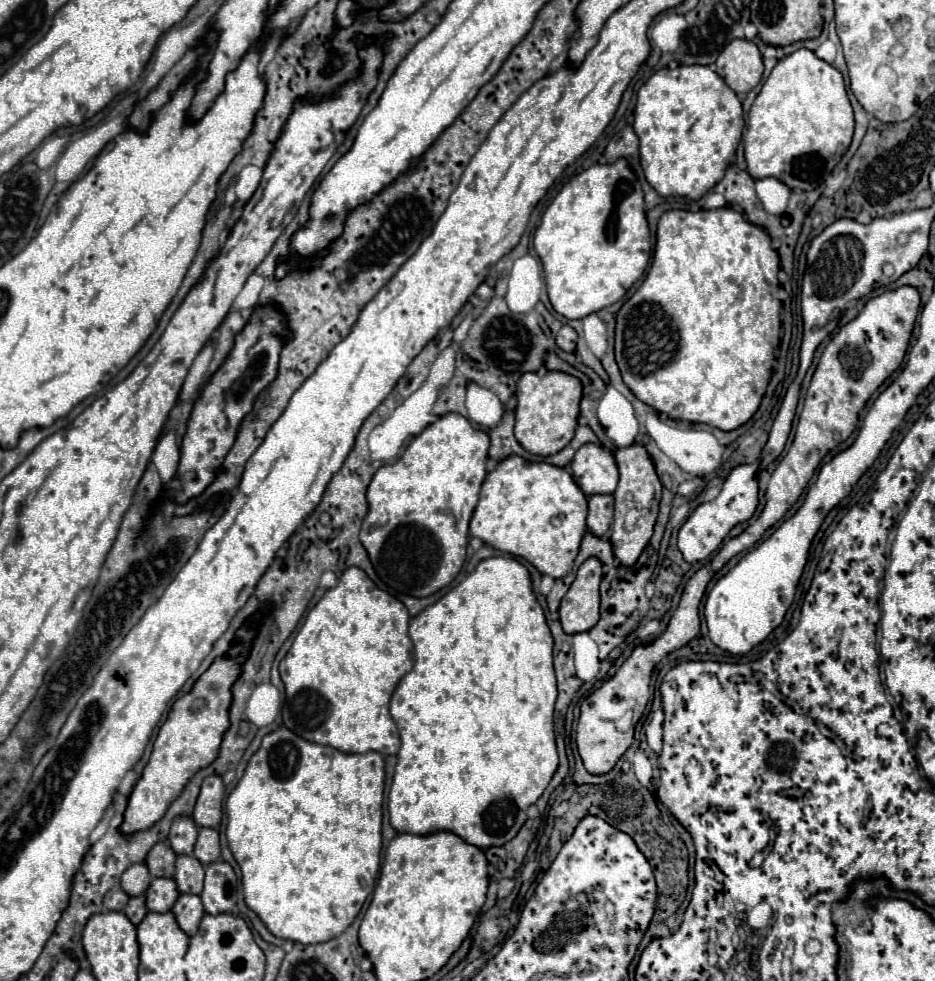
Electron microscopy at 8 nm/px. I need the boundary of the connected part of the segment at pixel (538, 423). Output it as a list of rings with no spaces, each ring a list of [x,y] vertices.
[[[549,371],[547,375],[527,373],[517,383],[517,409],[515,409],[515,437],[521,447],[533,455],[555,455],[569,445],[577,427],[581,401],[581,383],[579,379]]]

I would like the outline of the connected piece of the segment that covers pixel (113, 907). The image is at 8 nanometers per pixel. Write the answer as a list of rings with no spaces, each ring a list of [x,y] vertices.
[[[115,887],[115,889],[111,889],[111,891],[105,895],[103,905],[105,905],[107,911],[123,911],[125,905],[127,905],[127,901],[129,901],[129,895],[127,895],[123,889]]]

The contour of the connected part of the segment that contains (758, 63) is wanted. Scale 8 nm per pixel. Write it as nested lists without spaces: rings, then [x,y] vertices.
[[[731,41],[715,61],[715,71],[735,93],[749,93],[763,75],[761,53],[753,41]]]

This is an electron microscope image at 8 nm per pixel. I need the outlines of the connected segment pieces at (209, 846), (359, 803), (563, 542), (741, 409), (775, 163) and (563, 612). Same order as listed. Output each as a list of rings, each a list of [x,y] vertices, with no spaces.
[[[203,827],[199,829],[199,837],[195,843],[195,857],[199,859],[199,863],[209,865],[213,861],[219,859],[219,833],[215,829]]]
[[[279,727],[277,731],[263,737],[259,751],[249,759],[241,781],[229,793],[225,809],[227,809],[227,841],[229,841],[231,853],[233,853],[237,865],[241,869],[241,885],[243,885],[245,903],[251,911],[257,913],[257,917],[265,923],[265,927],[275,937],[289,939],[289,941],[303,943],[303,945],[313,945],[313,943],[323,943],[323,941],[335,939],[355,921],[365,899],[373,893],[375,879],[377,879],[377,873],[379,873],[381,843],[383,843],[383,839],[381,839],[383,781],[385,781],[385,763],[383,763],[383,757],[375,751],[369,751],[369,753],[363,753],[363,755],[341,753],[333,747],[323,747],[323,745],[305,741],[299,735],[287,731],[287,727]]]
[[[513,455],[503,459],[495,471],[487,473],[471,517],[469,535],[529,561],[543,575],[561,579],[573,569],[581,539],[587,531],[585,519],[587,497],[563,467],[529,463]]]
[[[721,207],[713,211],[667,211],[659,219],[659,229],[657,229],[657,245],[655,245],[649,271],[645,275],[645,280],[641,287],[629,297],[623,307],[617,313],[617,327],[615,327],[615,361],[621,369],[625,385],[631,389],[631,393],[641,399],[643,403],[651,405],[659,413],[667,413],[671,419],[685,419],[691,423],[705,423],[711,427],[717,427],[721,431],[733,431],[741,425],[745,425],[755,411],[761,405],[761,399],[765,395],[769,377],[771,377],[771,367],[773,367],[773,357],[775,349],[779,345],[779,327],[781,327],[781,301],[775,297],[779,289],[777,273],[779,273],[779,255],[771,247],[771,239],[761,227],[755,227],[749,223],[743,213],[731,209],[731,207]]]
[[[799,49],[783,57],[771,71],[761,93],[753,101],[742,135],[746,171],[753,179],[775,177],[791,189],[817,189],[845,155],[853,137],[853,109],[847,99],[841,73],[815,57],[809,49]]]
[[[591,557],[587,559],[559,607],[559,621],[565,633],[589,631],[599,621],[599,583],[603,577],[601,561]]]

